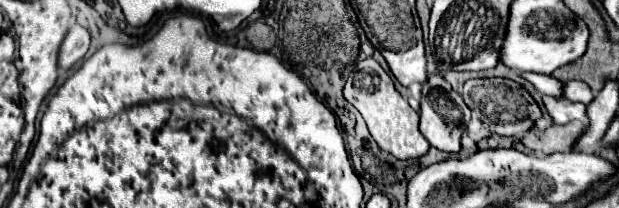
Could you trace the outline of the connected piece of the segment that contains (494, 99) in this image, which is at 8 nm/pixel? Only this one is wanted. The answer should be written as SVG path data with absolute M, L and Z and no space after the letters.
M504 77L468 79L462 87L462 97L472 111L480 113L482 123L486 123L496 135L522 139L524 133L528 133L534 127L534 123L542 117L542 109L532 99L532 95L520 83L504 79Z

